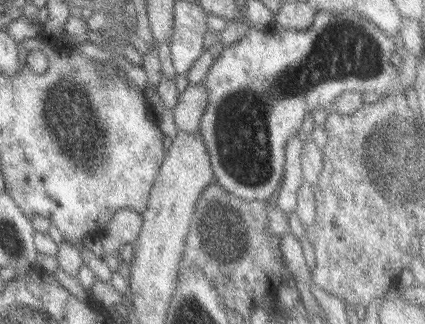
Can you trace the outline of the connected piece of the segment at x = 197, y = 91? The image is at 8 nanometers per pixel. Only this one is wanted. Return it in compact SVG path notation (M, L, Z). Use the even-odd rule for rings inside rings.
M202 84L187 85L179 92L176 103L171 108L174 127L184 133L196 133L205 107L206 92Z

